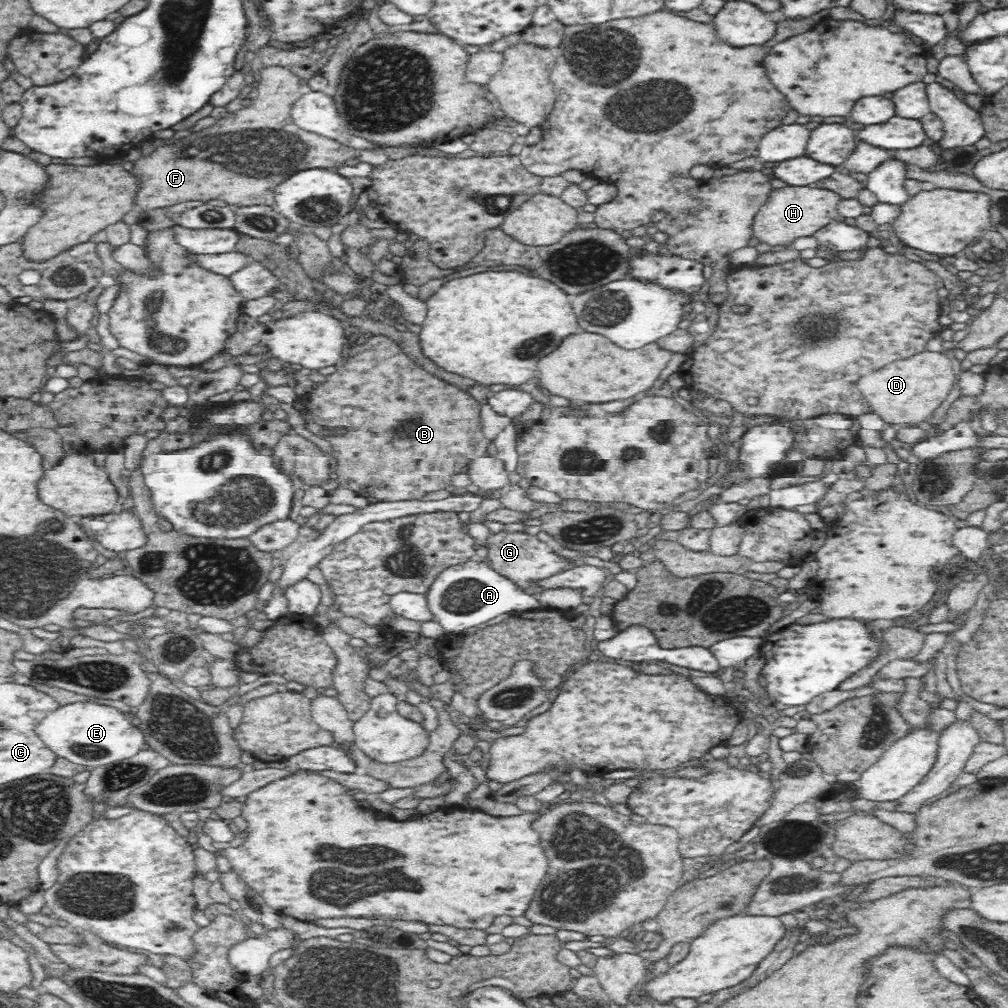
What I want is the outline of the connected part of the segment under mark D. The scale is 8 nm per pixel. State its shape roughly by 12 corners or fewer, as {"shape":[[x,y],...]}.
{"shape":[[922,351],[860,392],[890,424],[916,425],[948,398],[955,360]]}

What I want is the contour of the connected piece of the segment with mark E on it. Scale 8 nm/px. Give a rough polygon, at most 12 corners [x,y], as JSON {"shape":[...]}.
{"shape":[[58,707],[37,733],[56,756],[129,759],[144,733],[118,708]]}

